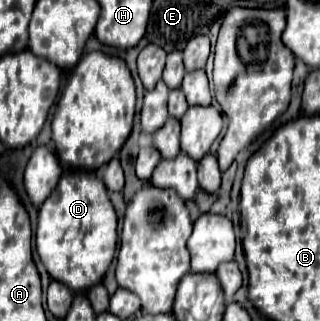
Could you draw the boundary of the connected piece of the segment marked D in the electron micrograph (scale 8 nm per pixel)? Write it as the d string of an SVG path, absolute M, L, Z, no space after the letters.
M72 169L64 173L50 197L42 203L36 227L36 249L52 279L82 293L102 281L118 241L118 217L108 189L94 171Z

